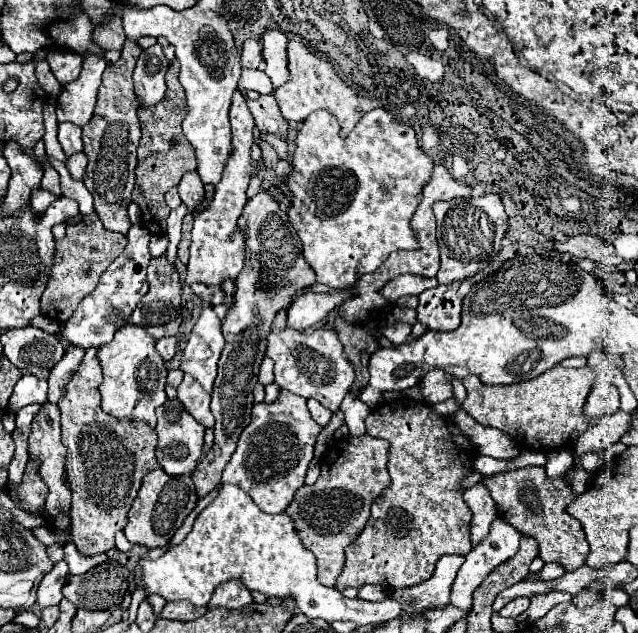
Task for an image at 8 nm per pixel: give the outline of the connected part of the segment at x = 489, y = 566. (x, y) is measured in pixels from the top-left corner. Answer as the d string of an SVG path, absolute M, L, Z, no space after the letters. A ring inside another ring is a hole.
M495 518L495 520L491 522L489 536L487 536L481 544L477 544L477 546L465 556L465 562L463 562L463 566L459 568L457 578L455 578L453 586L451 586L451 600L449 600L449 604L455 606L455 608L459 608L459 610L463 610L463 612L469 612L469 610L471 610L471 600L473 600L475 588L481 584L481 580L483 580L495 566L499 566L501 562L505 562L505 560L509 560L511 556L517 554L517 550L519 550L519 538L521 538L521 532L519 532L519 530L515 530L515 528L513 528L509 522L505 522L503 518Z

